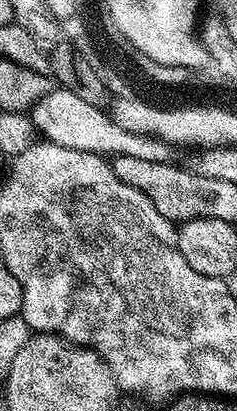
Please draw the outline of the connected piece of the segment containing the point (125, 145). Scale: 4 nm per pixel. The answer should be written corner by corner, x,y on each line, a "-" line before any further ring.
53,89
46,97
40,99
31,111
32,125
42,130
44,137
63,148
82,150
88,154
102,156
127,155
139,157
140,160
162,159
164,143
158,138
133,135
117,127
108,118
106,111
94,106
84,105
74,91
64,89
63,100
59,100
60,91

